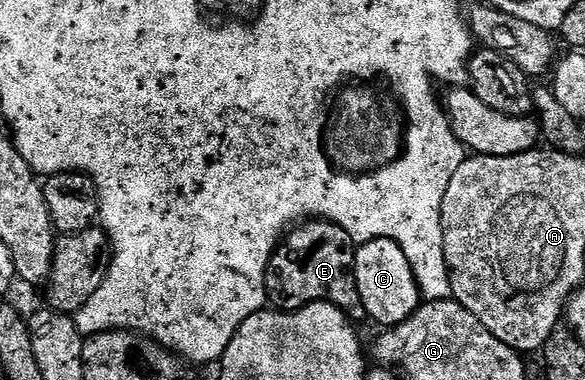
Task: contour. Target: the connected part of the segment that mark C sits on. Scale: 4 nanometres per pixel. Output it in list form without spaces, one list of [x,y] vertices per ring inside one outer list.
[[[365,240],[355,249],[356,289],[360,295],[359,307],[381,329],[397,328],[422,303],[416,275],[412,272],[406,254],[392,240]]]

